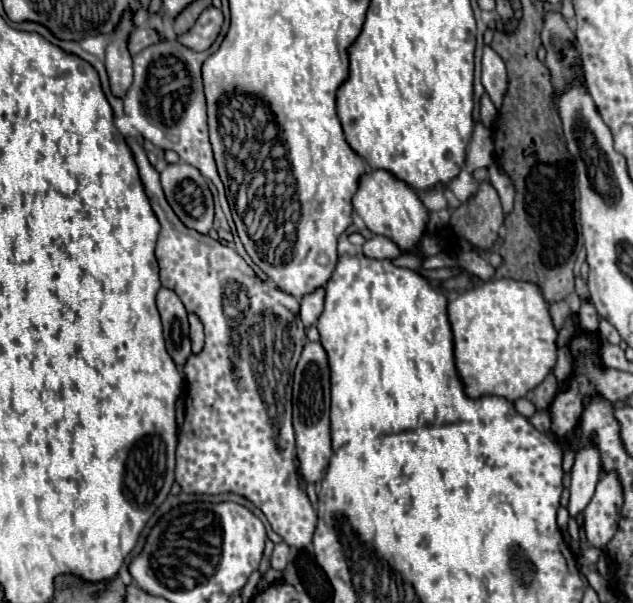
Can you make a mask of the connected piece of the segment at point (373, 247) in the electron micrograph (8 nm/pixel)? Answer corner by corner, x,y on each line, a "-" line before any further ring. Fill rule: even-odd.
372,236
370,240
366,240
366,244
362,246
362,254
366,254
368,258
396,258
400,256
400,248
390,242
388,238
380,238
380,236

